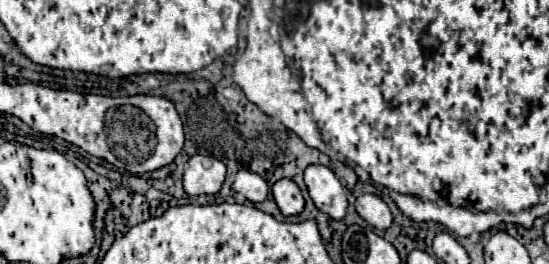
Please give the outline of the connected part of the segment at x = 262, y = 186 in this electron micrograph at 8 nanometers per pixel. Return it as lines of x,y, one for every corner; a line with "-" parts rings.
239,170
239,172
237,172
233,190
239,192
239,194
243,194
243,196
245,196
249,202
253,202
253,204
263,202
263,200
267,198
267,194
269,194
267,182
265,182
261,176
257,176
257,174
253,174
253,172
247,172
247,170

